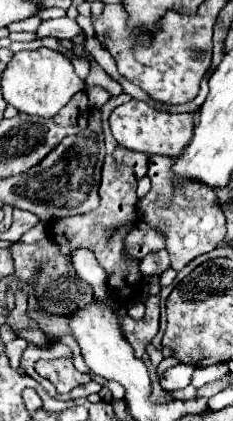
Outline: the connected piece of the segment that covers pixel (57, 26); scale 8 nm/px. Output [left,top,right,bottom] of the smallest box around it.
[37,16,83,38]

